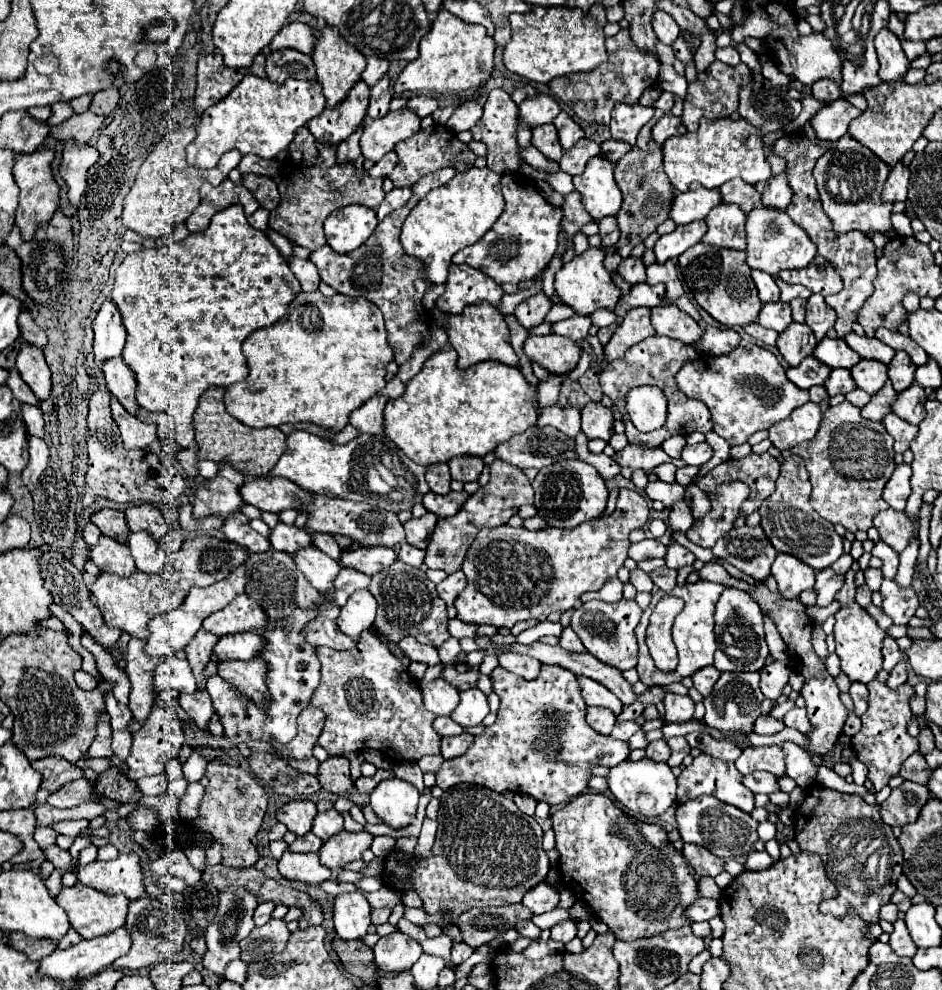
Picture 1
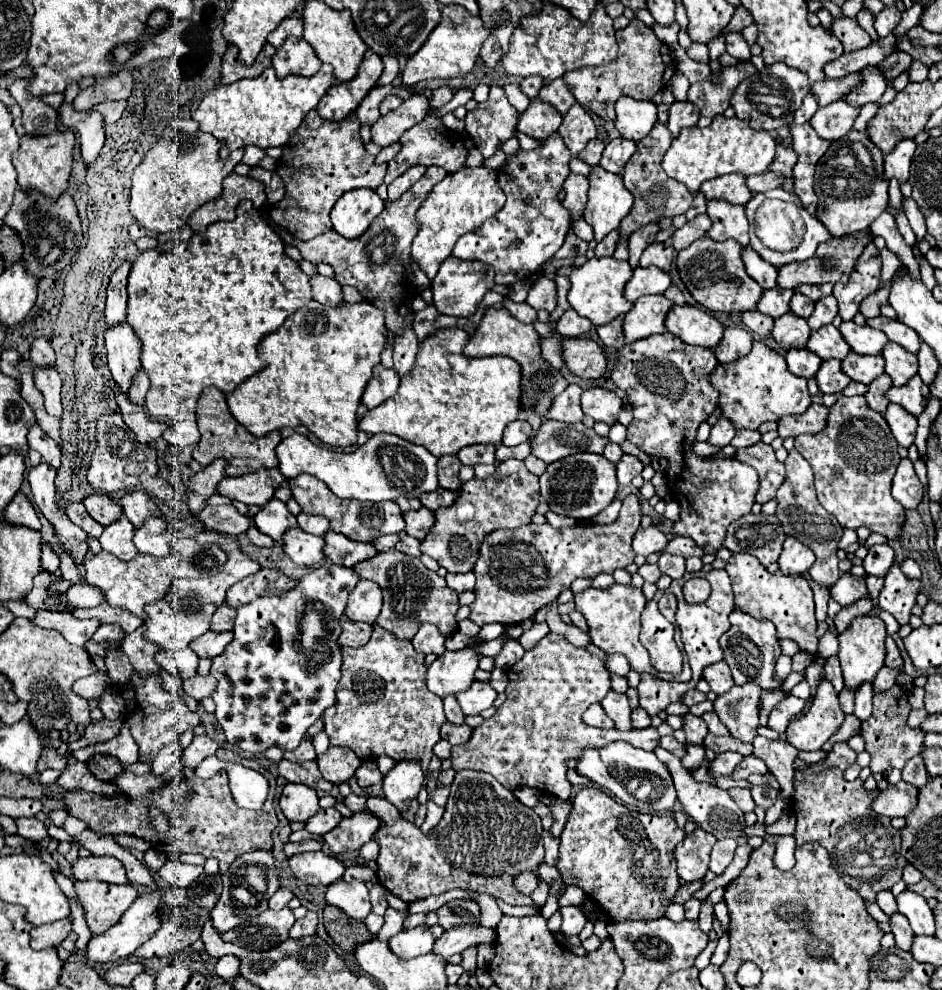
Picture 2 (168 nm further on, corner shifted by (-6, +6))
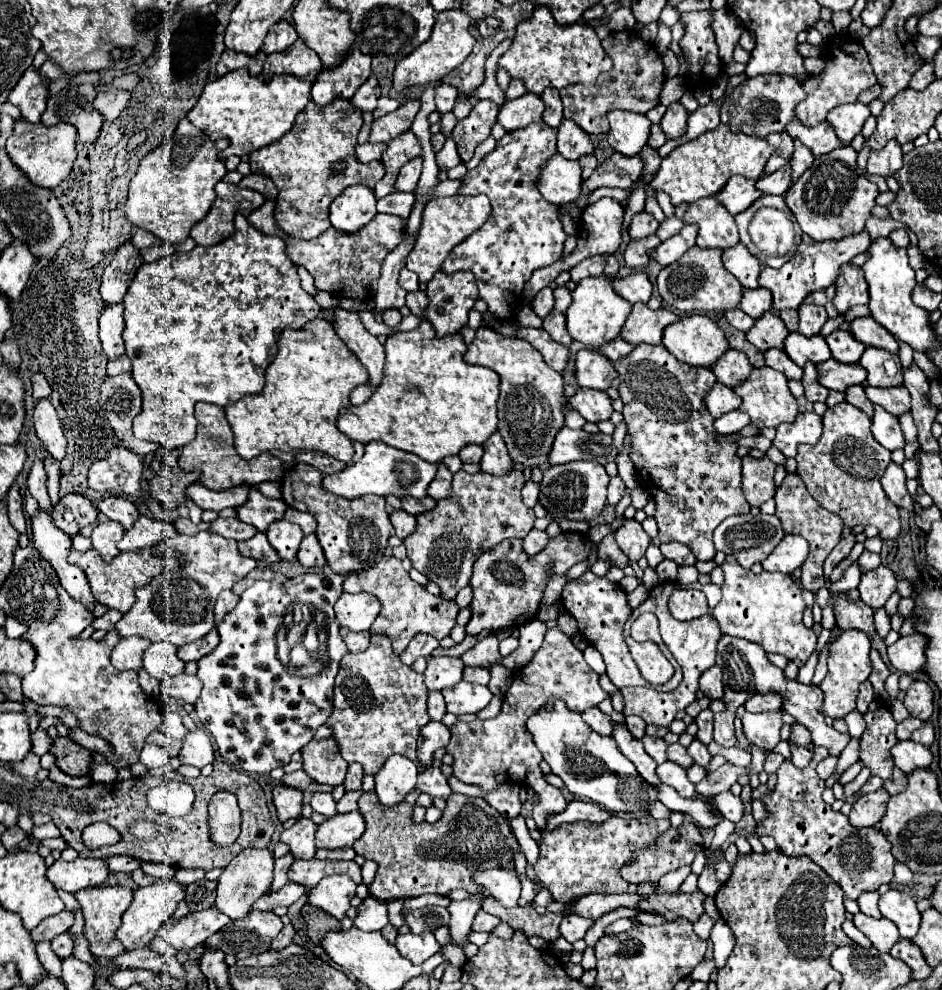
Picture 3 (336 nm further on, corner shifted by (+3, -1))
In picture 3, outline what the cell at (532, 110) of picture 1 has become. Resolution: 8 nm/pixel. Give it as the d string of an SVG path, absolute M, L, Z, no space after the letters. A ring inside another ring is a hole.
M547 88L547 92L541 94L541 100L545 102L545 112L543 112L543 122L557 128L563 120L563 104L559 98L559 90Z

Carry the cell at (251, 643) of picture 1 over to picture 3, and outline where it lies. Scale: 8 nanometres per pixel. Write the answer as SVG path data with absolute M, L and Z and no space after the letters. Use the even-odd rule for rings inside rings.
M213 628L207 636L195 640L195 642L191 642L191 644L181 646L177 654L179 654L179 658L181 658L183 662L189 662L189 660L201 660L203 656L207 656L207 652L215 650L217 644L219 644L219 636L217 636L217 630Z

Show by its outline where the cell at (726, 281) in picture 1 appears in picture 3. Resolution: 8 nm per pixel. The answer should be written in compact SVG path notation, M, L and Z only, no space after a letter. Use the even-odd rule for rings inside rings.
M693 246L687 250L681 260L675 264L665 266L657 276L657 290L661 294L661 300L685 314L695 312L725 312L739 306L739 300L743 298L743 286L735 280L733 274L729 274L721 262L723 250L703 250Z

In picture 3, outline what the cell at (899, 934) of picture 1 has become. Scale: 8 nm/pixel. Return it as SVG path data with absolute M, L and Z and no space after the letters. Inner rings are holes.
M859 912L853 916L853 922L873 942L873 946L879 952L889 952L893 948L893 944L899 940L899 932L897 932L895 924L891 924L891 920L869 918L867 914Z

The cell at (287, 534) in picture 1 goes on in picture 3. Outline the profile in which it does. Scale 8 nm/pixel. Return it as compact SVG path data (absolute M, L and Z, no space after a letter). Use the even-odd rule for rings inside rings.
M253 488L249 492L247 504L243 504L241 508L237 508L237 518L241 522L257 528L259 532L267 532L267 528L275 520L283 518L285 508L287 508L287 504L281 498L277 498L277 500L265 498L257 488Z

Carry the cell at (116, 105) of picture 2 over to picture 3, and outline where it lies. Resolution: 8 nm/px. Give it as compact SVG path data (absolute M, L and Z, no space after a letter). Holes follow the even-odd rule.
M107 92L93 100L93 106L107 122L113 122L129 102L129 92Z

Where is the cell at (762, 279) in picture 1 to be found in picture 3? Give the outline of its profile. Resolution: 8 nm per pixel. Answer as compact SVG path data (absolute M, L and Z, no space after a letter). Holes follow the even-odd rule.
M737 244L735 248L723 250L723 264L727 272L731 272L747 290L759 288L759 272L761 262L749 254L749 250L743 244Z

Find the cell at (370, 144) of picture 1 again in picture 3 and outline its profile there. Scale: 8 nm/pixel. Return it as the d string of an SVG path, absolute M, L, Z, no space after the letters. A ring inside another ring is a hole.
M409 100L407 104L399 106L395 112L385 114L383 118L375 120L371 126L371 136L369 142L377 144L377 142L389 142L395 136L407 132L415 120L415 114L419 112L421 102L419 100Z

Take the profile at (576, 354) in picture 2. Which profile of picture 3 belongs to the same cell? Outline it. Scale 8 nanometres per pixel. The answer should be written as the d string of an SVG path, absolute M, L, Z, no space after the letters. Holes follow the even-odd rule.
M579 350L575 354L575 380L583 388L607 390L617 378L613 362L597 350Z

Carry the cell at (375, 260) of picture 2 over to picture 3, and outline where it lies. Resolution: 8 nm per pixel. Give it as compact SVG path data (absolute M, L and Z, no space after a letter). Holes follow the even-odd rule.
M267 200L261 208L253 210L247 216L247 220L259 232L263 232L267 236L279 236L287 244L287 256L291 256L291 260L295 264L301 264L307 268L307 272L315 278L315 286L319 290L327 290L335 296L345 296L345 298L355 300L359 296L359 292L363 292L365 296L369 296L369 292L373 294L373 284L381 276L381 264L383 264L385 256L403 242L405 220L401 216L393 216L393 214L377 214L367 226L363 226L355 234L343 234L343 232L337 232L335 228L329 228L313 240L307 240L307 242L295 240L295 238L289 238L287 234L279 232L279 228L275 226L273 206L275 206L275 202Z

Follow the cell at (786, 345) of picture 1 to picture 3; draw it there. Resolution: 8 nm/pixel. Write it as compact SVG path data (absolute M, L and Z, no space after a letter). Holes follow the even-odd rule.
M765 312L755 322L755 326L747 332L747 340L753 342L763 352L767 348L783 350L787 336L789 336L789 332L787 332L787 328L783 328L783 320L779 320L779 316L773 312Z

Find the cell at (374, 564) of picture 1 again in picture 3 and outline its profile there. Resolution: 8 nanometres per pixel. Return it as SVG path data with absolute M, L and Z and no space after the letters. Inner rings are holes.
M309 534L303 538L303 544L297 552L297 560L303 566L311 566L311 568L325 568L327 566L327 558L323 556L321 544L319 544L315 534Z

